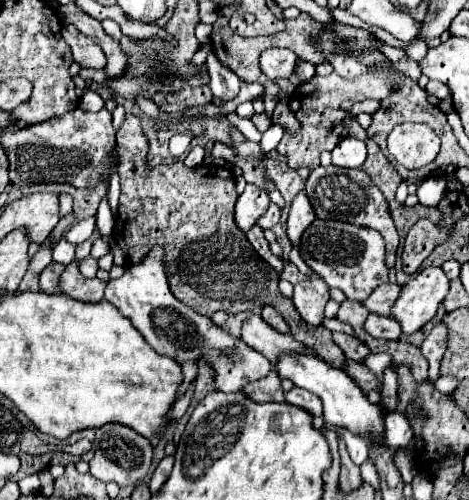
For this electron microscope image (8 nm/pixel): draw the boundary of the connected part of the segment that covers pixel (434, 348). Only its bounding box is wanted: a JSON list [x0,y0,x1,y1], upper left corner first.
[422,325,446,381]

